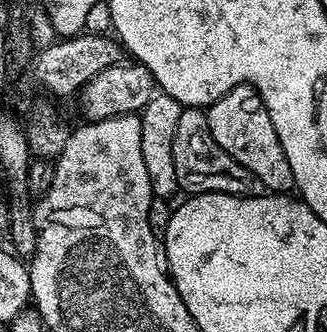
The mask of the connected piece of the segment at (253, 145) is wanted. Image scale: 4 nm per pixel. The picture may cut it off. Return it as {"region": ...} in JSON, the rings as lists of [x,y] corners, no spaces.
{"region":[[[250,84],[235,86],[223,94],[223,98],[208,105],[205,117],[211,138],[215,138],[215,142],[219,142],[221,149],[231,154],[239,166],[247,169],[260,182],[262,189],[273,194],[285,194],[294,187],[291,162],[287,162],[287,154],[283,154],[283,146],[279,146],[279,134],[275,134],[271,114],[267,114],[267,106],[263,106],[263,98],[256,88]]]}

